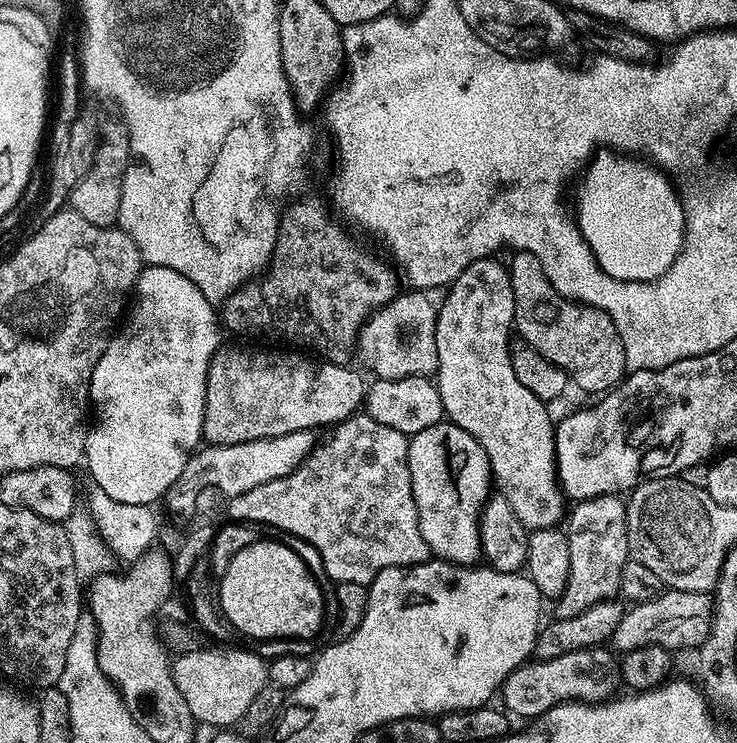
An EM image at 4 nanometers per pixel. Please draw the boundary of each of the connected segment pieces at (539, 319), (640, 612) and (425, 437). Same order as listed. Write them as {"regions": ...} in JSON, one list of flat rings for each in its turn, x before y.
{"regions":[[[516,252,510,260,508,273,512,279,512,289,514,290,514,306,516,307,515,331,523,343,528,344,542,358,554,362,565,374,568,375,569,381,576,384,584,392,596,392,595,394,607,394,624,379,628,363,626,354,622,346,622,338,614,326,614,322,606,313,597,308,587,307,577,301,567,300,564,296,550,286,538,258,529,252]],[[664,590,650,600,633,603,618,622,610,639,613,653,633,652,647,644,662,646,669,650,676,648,699,649,708,631,712,628,714,600,706,592,683,592,682,590]],[[441,422,410,436,408,465,414,506,418,506,418,528,433,557,450,564,475,565,482,556,480,511,494,488,486,450,466,430]]]}

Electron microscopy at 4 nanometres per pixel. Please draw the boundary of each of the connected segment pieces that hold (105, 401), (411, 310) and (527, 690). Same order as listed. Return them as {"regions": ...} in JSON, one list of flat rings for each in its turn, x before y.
{"regions":[[[153,264,140,269,134,289,134,303,127,317,128,325,126,320,124,332,123,328,117,331,109,340,102,358,98,358,88,395,96,425,87,429,84,464,92,475,91,483,102,486,114,502,155,505,159,496,160,499,167,497,192,453,201,447,206,378,210,362,222,346,222,320,217,309,215,312,212,308,215,308,213,301,208,300,206,294,202,294,202,290,186,278,186,274]],[[401,291,390,303,384,304,360,330,358,360,365,364,372,376,379,379,402,379,411,376,431,377,438,366,436,341,437,305,427,291]],[[597,646,579,648,570,654,558,654,558,658,549,660,536,658,515,668,501,686,498,696,499,699,504,699,503,707,513,717,535,718,559,704,602,704,617,695,616,687,621,687,621,684,617,657,607,647]]]}

